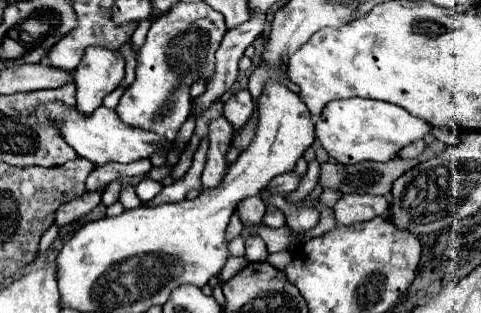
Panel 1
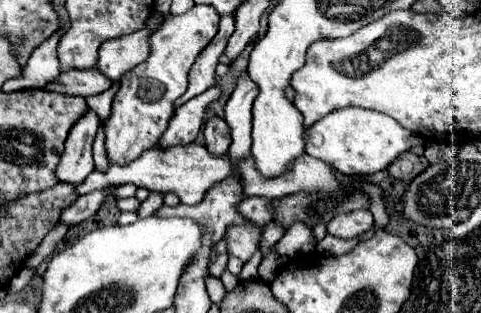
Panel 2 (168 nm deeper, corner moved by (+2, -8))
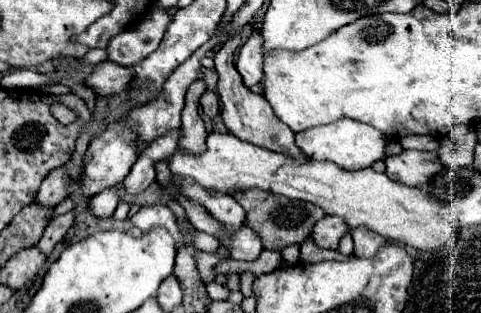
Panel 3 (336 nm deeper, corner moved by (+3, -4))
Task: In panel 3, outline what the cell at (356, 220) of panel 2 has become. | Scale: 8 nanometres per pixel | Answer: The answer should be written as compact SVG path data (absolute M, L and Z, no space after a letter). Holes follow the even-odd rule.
M324 216L322 220L318 220L314 224L310 238L314 240L314 244L318 248L336 250L338 248L338 240L346 232L348 232L348 226L344 226L344 220L340 220L338 216Z

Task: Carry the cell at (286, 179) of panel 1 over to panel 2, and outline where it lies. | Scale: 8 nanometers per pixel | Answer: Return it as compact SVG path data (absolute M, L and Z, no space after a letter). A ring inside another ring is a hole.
M247 196L241 202L241 214L259 226L267 226L275 216L273 200L265 198L265 196Z

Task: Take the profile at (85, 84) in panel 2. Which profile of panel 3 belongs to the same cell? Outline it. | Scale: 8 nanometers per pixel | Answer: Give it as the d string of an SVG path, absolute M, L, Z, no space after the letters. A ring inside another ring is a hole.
M106 60L106 62L100 62L96 66L92 76L88 78L88 86L98 96L110 96L110 94L124 92L132 78L134 78L134 74L132 74L130 68Z

